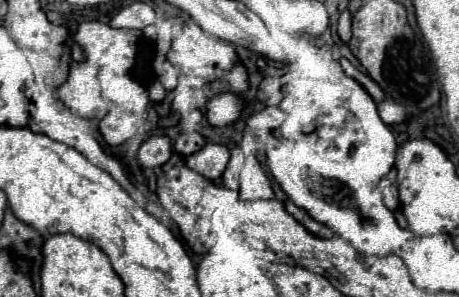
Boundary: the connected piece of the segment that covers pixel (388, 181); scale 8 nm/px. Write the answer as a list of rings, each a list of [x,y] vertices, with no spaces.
[[[394,168],[380,180],[380,192],[384,196],[384,204],[390,210],[396,210],[398,208],[398,186],[396,186],[396,170]]]

